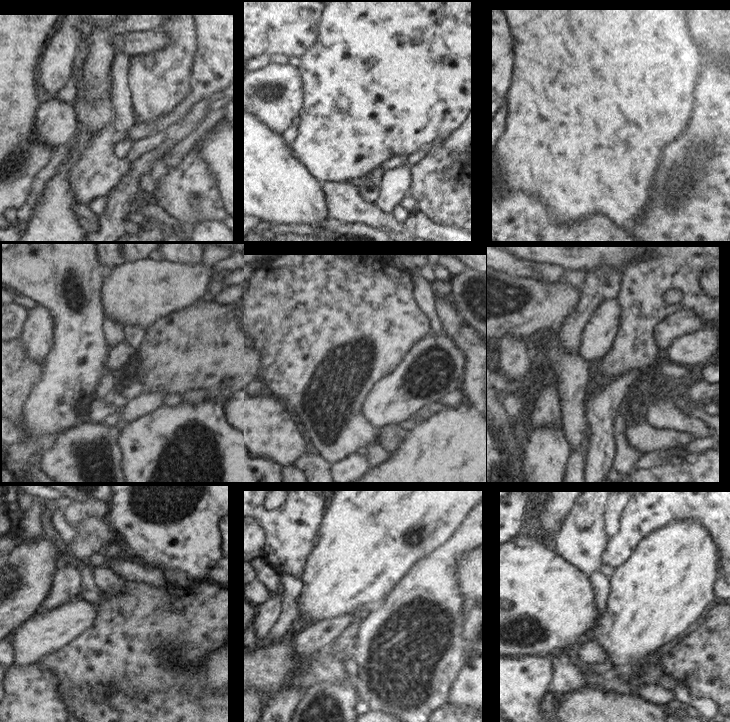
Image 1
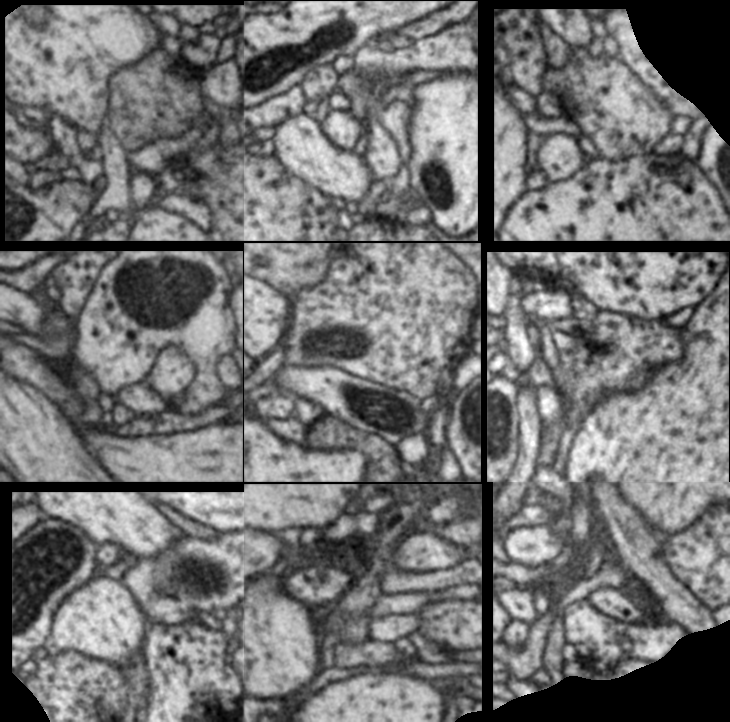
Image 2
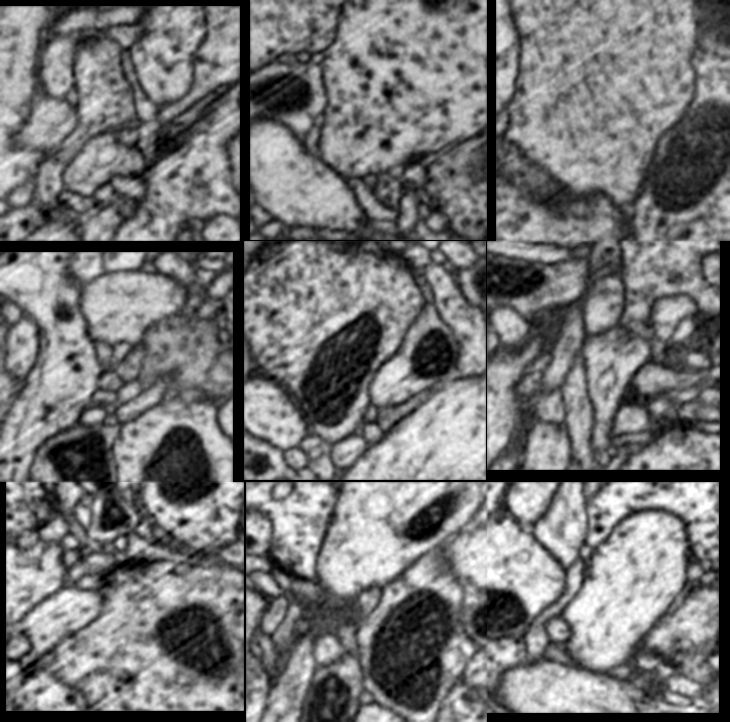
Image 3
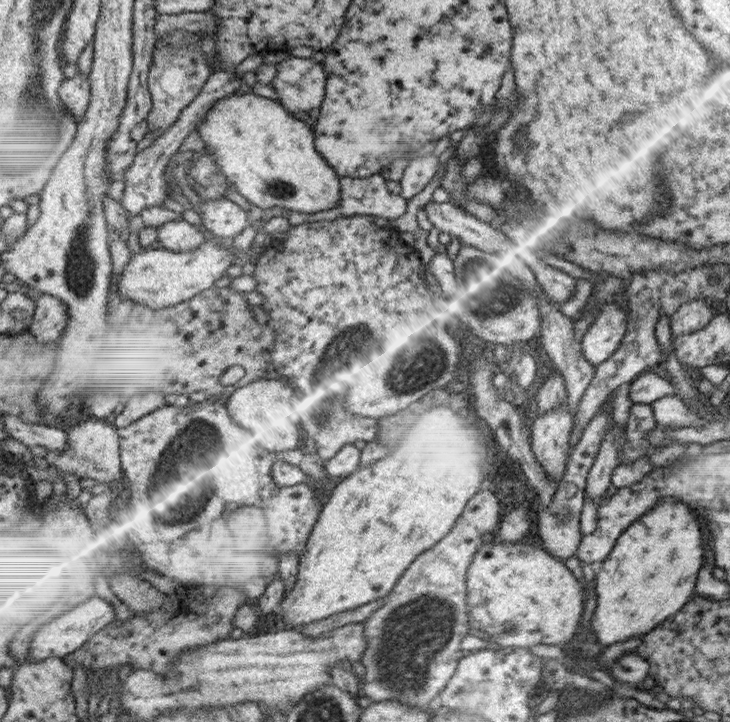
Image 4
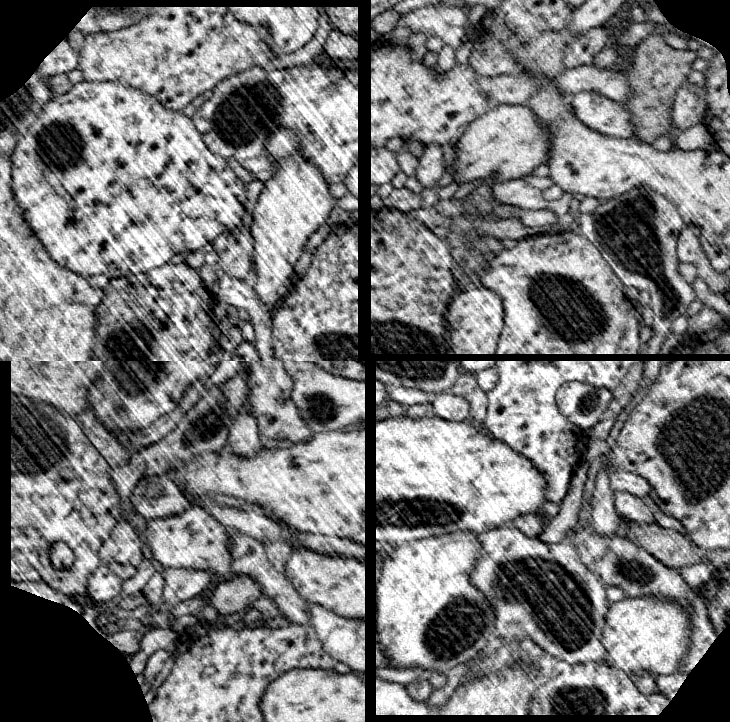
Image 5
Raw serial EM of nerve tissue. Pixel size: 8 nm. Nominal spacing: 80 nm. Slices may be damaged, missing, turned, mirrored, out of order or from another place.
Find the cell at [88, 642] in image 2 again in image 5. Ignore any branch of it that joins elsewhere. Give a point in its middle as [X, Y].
[650, 635]

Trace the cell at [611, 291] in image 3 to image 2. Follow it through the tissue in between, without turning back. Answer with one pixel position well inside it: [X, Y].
[532, 546]

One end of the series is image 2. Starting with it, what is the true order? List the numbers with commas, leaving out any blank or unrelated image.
2, 4, 1, 3, 5

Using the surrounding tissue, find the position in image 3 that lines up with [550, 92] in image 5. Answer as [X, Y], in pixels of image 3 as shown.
[43, 305]

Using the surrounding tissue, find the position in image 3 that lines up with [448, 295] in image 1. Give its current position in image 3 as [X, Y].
[447, 280]

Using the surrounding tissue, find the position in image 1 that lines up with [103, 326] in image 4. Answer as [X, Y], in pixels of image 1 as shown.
[98, 334]

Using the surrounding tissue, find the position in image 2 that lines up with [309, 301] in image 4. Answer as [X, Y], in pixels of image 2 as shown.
[367, 282]

